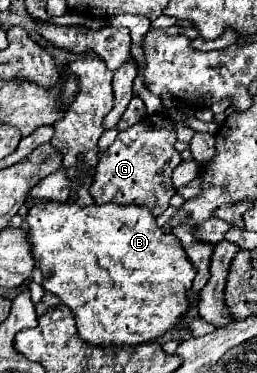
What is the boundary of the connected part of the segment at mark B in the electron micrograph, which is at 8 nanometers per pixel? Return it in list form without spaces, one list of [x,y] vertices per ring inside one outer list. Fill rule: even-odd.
[[[48,202],[30,208],[26,220],[30,226],[28,242],[42,270],[42,286],[74,312],[78,336],[86,344],[102,348],[146,344],[174,328],[188,312],[188,290],[192,288],[196,270],[180,240],[164,232],[148,208],[118,204],[80,208],[68,202]]]

